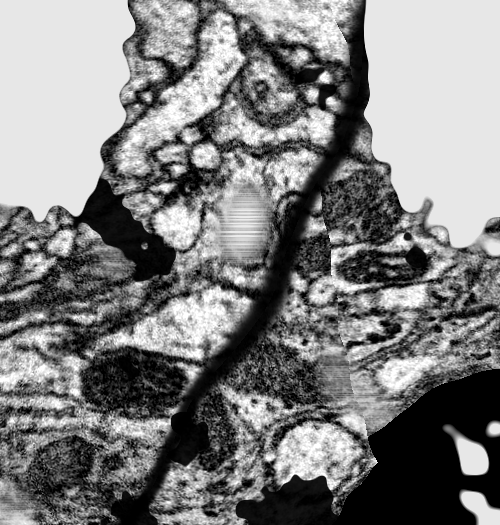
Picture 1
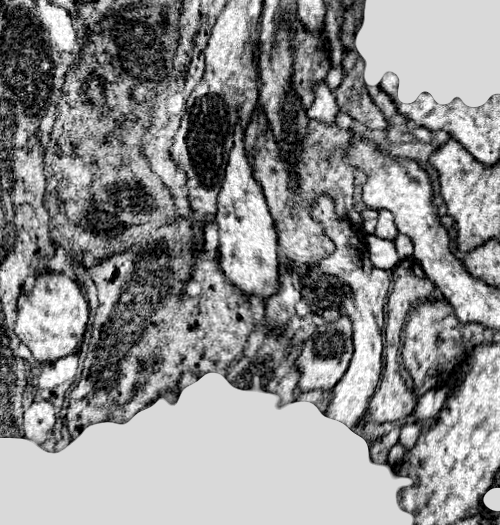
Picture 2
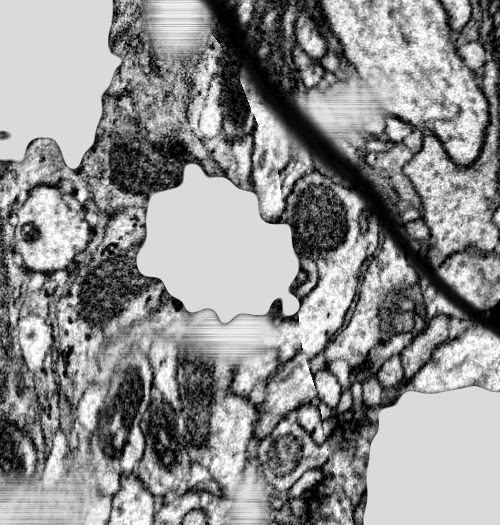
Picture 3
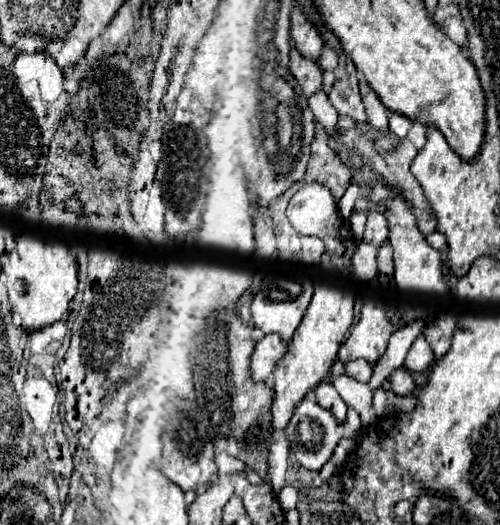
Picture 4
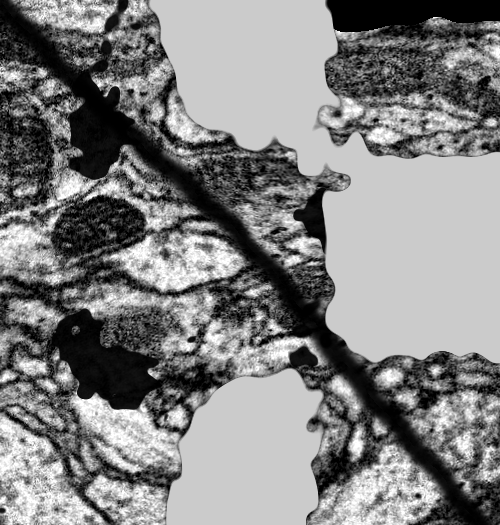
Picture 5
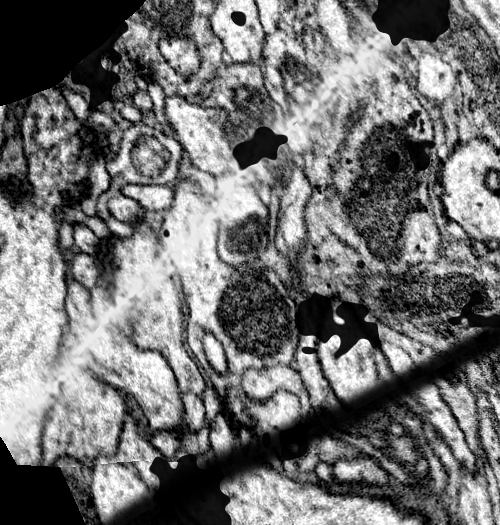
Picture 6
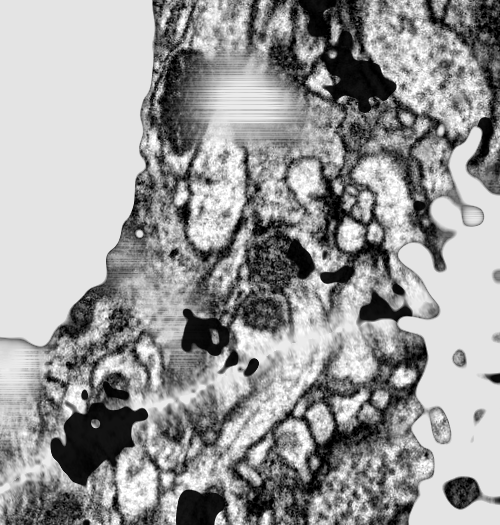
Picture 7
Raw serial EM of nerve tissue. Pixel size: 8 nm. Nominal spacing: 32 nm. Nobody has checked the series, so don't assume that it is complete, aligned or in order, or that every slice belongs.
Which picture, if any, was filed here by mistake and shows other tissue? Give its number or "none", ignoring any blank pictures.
none

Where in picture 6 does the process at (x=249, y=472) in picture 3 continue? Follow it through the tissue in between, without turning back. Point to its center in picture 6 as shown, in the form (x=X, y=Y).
(x=155, y=92)

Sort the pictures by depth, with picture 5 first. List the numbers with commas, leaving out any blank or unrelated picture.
5, 2, 7, 1, 4, 3, 6

